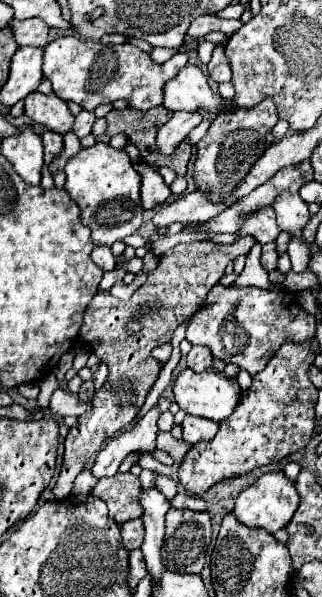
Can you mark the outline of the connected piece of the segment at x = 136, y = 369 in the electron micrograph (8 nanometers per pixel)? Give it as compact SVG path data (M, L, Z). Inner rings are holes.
M240 237L232 245L216 245L210 241L190 243L190 245L176 245L170 251L166 251L158 267L148 273L146 283L136 289L130 301L120 301L112 297L110 293L98 291L94 299L88 303L84 311L84 321L80 327L80 333L92 333L92 353L108 365L108 379L106 383L96 391L92 405L94 409L80 417L80 425L76 429L70 429L66 437L66 451L64 451L64 465L58 476L56 486L52 489L56 500L64 499L71 495L75 477L86 467L88 459L95 458L103 443L116 435L120 429L124 429L142 409L144 399L152 385L158 379L158 373L162 369L162 363L152 357L152 349L170 343L172 333L180 323L190 319L204 303L208 291L220 281L224 275L224 269L230 261L234 261L238 255L248 255L256 241L252 237ZM148 301L156 301L160 307L152 313L144 313ZM134 311L140 311L144 329L138 335L126 337L126 321L134 317Z

